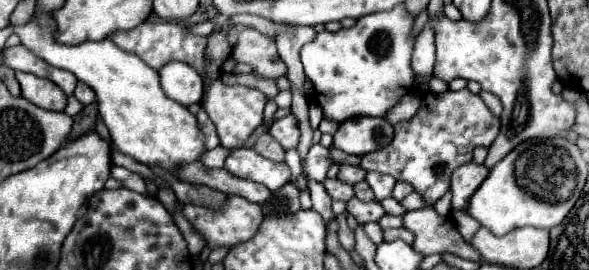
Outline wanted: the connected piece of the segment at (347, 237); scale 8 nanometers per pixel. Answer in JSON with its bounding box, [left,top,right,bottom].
[336,214,354,252]

